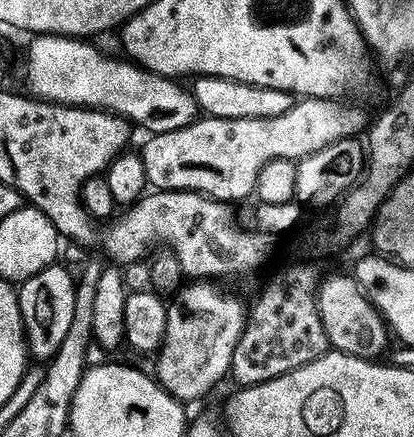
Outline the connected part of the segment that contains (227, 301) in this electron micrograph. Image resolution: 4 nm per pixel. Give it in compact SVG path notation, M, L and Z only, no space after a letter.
M210 279L183 284L166 306L166 330L162 348L156 354L156 380L177 401L198 401L230 371L232 351L246 326L247 306L238 297L225 293Z

